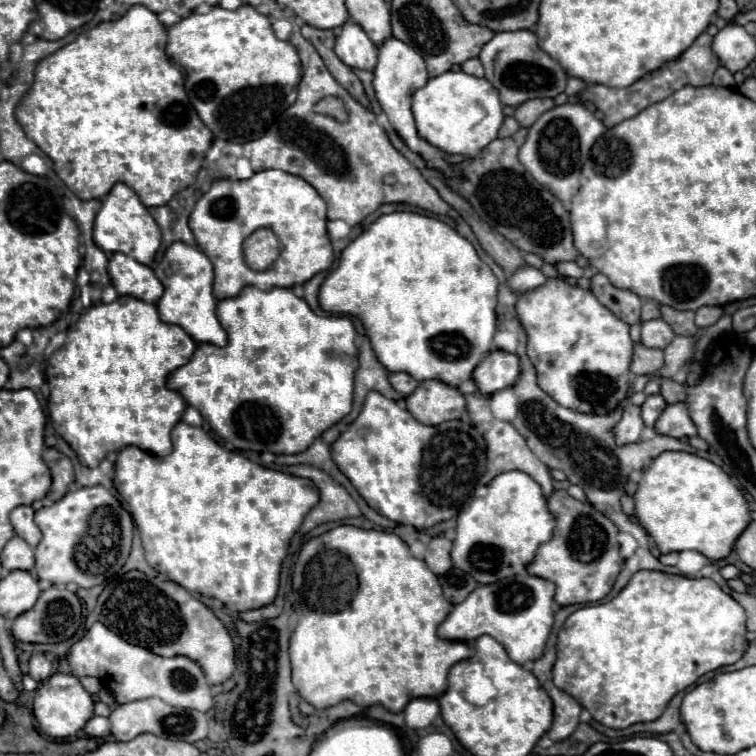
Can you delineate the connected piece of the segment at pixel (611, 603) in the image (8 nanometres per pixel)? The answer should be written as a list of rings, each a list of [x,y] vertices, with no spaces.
[[[640,570],[612,600],[582,606],[566,618],[558,632],[552,680],[556,688],[586,708],[596,722],[608,728],[628,728],[636,722],[656,720],[676,692],[692,686],[706,672],[738,662],[746,648],[744,608],[722,592],[716,582]]]

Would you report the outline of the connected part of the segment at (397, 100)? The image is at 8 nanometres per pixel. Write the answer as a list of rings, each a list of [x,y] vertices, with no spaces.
[[[390,36],[386,38],[380,46],[378,46],[378,64],[374,68],[374,90],[376,90],[376,98],[384,110],[384,114],[388,116],[392,128],[404,138],[404,142],[408,144],[410,150],[414,152],[422,152],[422,156],[426,156],[426,160],[430,160],[430,164],[434,164],[434,168],[438,168],[442,174],[446,172],[448,164],[436,156],[436,150],[426,142],[422,140],[418,134],[416,134],[416,126],[414,126],[414,116],[412,116],[412,110],[410,110],[410,104],[412,104],[412,94],[422,88],[424,84],[428,82],[428,72],[426,72],[426,64],[422,60],[422,56],[406,46],[402,40]]]

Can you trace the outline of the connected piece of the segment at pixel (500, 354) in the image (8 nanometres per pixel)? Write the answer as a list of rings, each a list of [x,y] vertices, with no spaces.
[[[494,350],[488,352],[486,358],[474,368],[472,378],[482,394],[492,394],[512,386],[518,374],[520,374],[518,356],[504,350]]]

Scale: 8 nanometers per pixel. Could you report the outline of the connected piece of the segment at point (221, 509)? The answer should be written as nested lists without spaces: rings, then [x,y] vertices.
[[[178,422],[172,430],[172,442],[174,442],[174,450],[170,456],[164,456],[164,458],[158,458],[158,456],[152,456],[136,446],[126,446],[124,450],[118,452],[118,458],[116,458],[116,476],[114,476],[114,486],[118,490],[118,494],[128,502],[130,506],[130,514],[132,514],[132,520],[140,532],[140,538],[142,538],[142,546],[144,546],[144,556],[146,556],[146,562],[160,574],[166,574],[172,582],[180,584],[182,588],[190,590],[190,592],[200,592],[202,596],[210,596],[210,598],[218,598],[222,604],[226,604],[230,610],[236,610],[236,612],[244,612],[244,610],[254,610],[254,608],[262,608],[262,606],[268,606],[274,602],[276,598],[276,592],[278,592],[278,576],[280,576],[280,566],[282,566],[282,560],[286,556],[286,550],[288,550],[288,544],[290,544],[290,538],[294,536],[294,532],[298,530],[298,526],[302,524],[306,512],[310,512],[310,508],[318,502],[318,488],[314,486],[312,488],[312,482],[308,478],[296,478],[296,476],[290,476],[290,474],[284,474],[284,472],[278,472],[278,470],[270,470],[270,468],[264,468],[260,464],[254,464],[250,462],[248,458],[240,456],[238,452],[230,452],[226,450],[224,446],[220,446],[210,434],[206,434],[202,428],[198,426],[190,426],[186,422]]]

